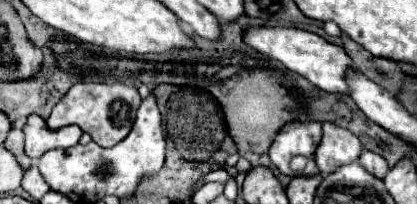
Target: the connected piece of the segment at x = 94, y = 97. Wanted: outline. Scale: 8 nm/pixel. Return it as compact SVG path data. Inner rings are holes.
M77 82L69 88L69 92L53 106L51 116L47 118L47 126L51 130L57 130L67 124L77 124L83 132L91 134L93 142L97 142L103 148L109 148L117 142L121 142L133 122L135 112L141 104L141 96L135 86L127 84L93 84L93 82Z

